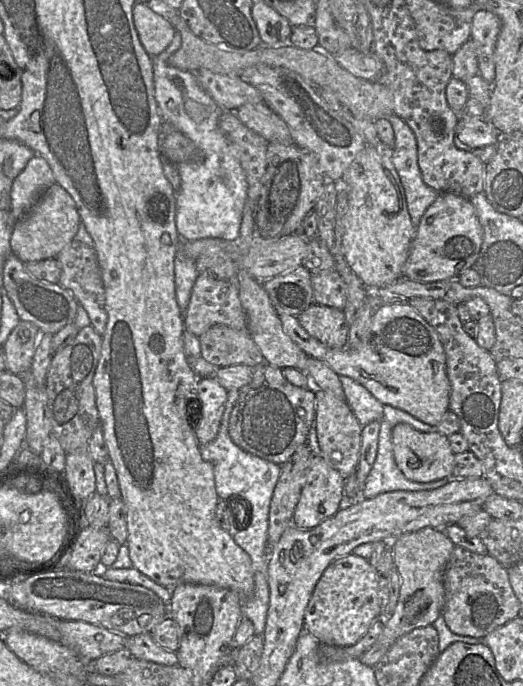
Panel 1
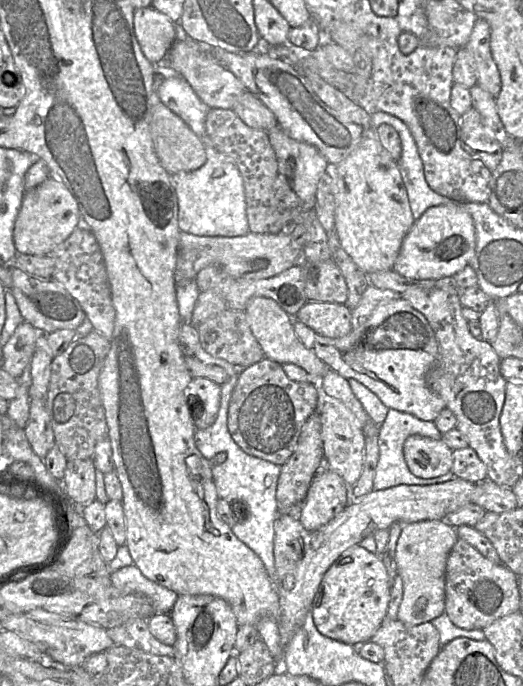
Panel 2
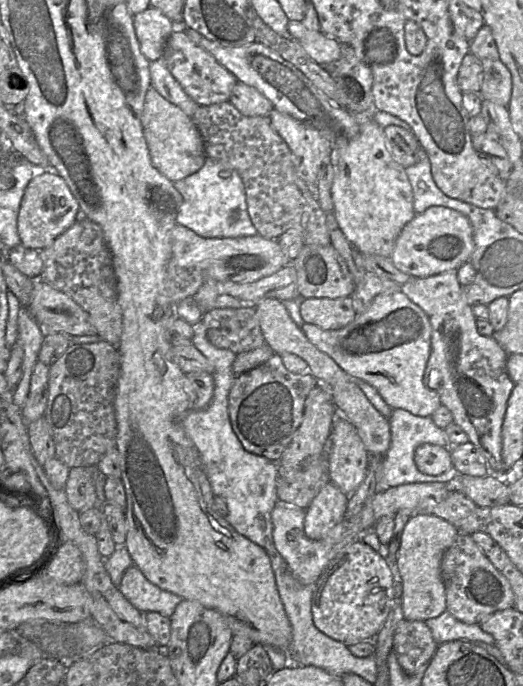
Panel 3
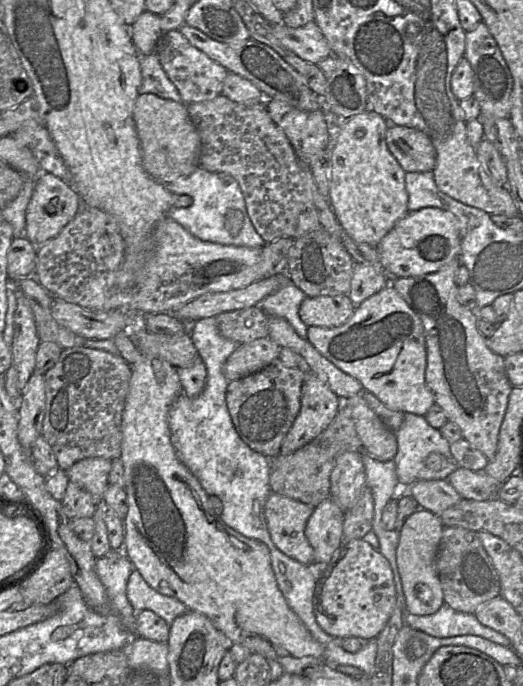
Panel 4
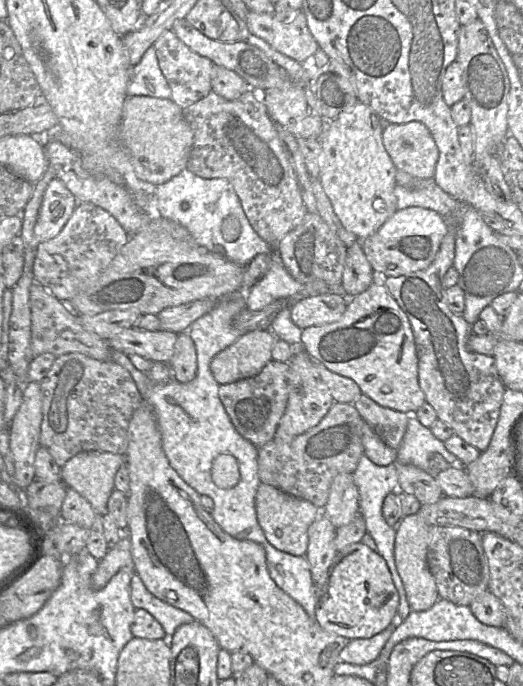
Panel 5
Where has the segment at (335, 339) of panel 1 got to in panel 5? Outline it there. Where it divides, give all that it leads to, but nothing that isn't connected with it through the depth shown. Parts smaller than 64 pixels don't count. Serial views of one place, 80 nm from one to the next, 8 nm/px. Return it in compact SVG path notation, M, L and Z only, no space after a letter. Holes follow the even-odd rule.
M324 294L307 297L291 308L293 323L304 330L339 321L345 313L348 298L342 295Z

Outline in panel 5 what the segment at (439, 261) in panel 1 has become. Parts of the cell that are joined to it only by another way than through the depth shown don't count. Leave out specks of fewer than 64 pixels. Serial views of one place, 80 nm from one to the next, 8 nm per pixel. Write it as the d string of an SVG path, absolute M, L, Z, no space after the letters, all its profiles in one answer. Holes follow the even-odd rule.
M412 206L397 210L374 234L362 239L361 244L378 277L399 277L428 268L448 229L447 222L436 211Z

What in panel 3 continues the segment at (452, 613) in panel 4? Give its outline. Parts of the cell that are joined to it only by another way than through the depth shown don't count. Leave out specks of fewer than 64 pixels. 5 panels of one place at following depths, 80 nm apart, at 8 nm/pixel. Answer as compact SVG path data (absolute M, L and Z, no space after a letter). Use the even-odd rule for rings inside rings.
M447 610L438 617L424 622L438 645L454 640L481 641L491 645L495 643L493 636L484 632L479 624L463 623Z

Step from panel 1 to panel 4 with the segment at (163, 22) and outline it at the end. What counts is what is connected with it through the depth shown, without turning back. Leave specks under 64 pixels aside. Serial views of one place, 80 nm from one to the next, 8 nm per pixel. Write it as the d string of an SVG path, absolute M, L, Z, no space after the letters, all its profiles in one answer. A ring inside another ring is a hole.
M144 11L131 26L131 39L141 56L153 53L163 35L160 16Z

